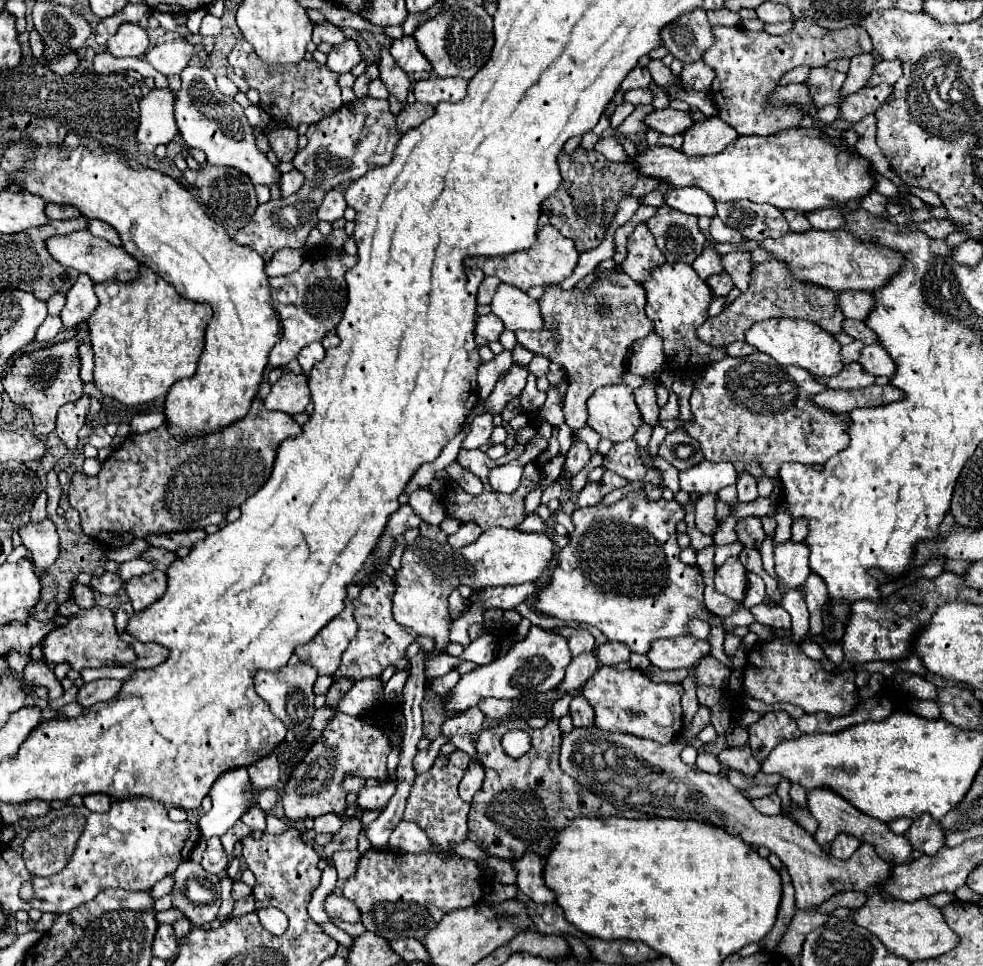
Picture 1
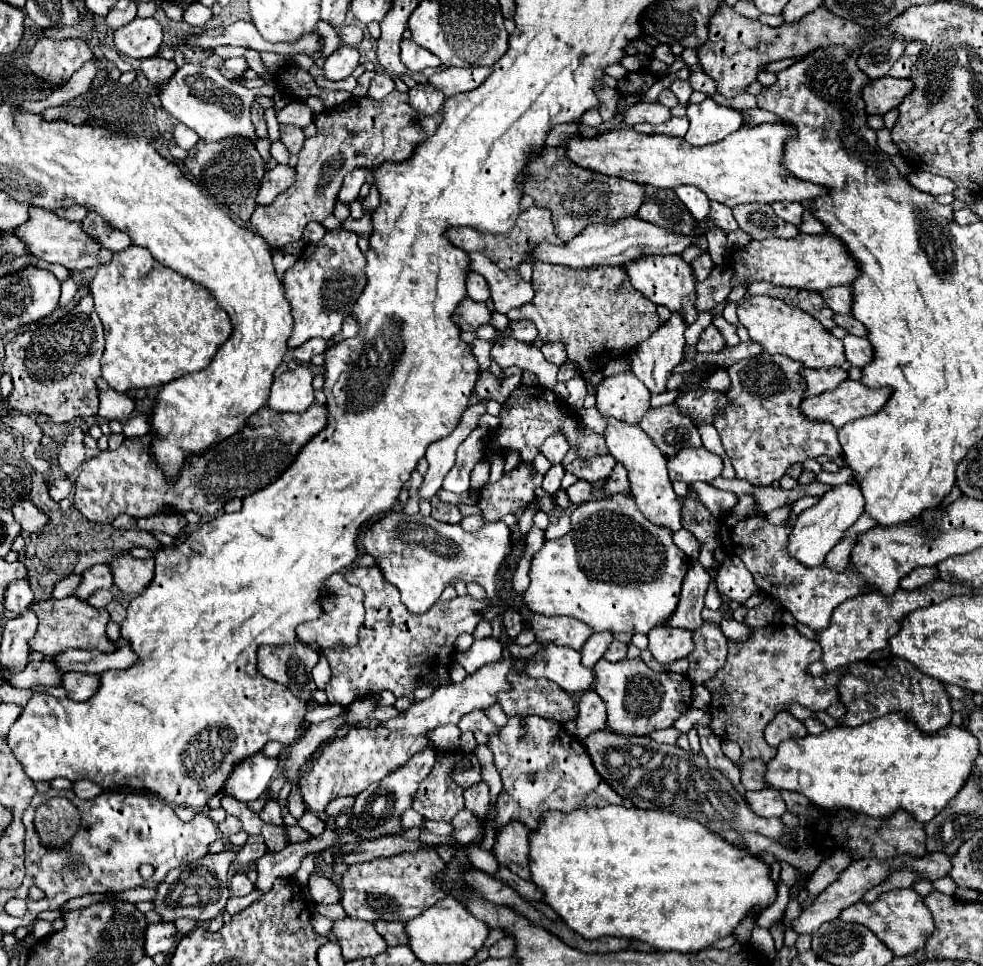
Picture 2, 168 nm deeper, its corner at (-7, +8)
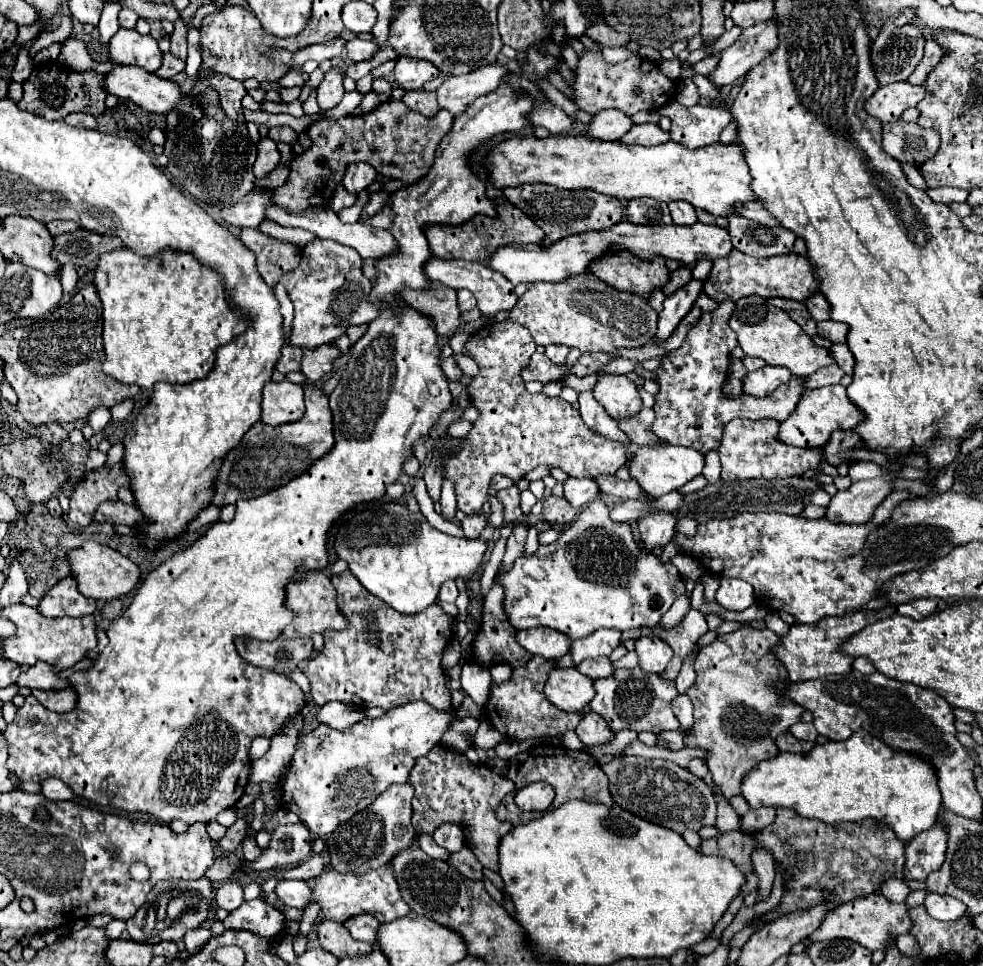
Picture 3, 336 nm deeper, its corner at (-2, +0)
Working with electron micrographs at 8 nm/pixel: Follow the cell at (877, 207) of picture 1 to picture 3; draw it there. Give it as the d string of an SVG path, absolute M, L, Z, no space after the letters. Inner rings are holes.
M943 187L943 189L925 189L925 193L937 201L937 203L953 203L953 201L965 201L967 199L967 191L959 191L959 189L951 189L951 187Z

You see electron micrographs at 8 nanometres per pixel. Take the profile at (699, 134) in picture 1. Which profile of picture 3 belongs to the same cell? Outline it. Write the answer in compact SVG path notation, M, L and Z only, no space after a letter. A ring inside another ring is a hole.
M669 101L661 111L671 117L671 139L687 149L699 149L719 141L721 131L731 121L729 111L709 105L683 107L677 101Z

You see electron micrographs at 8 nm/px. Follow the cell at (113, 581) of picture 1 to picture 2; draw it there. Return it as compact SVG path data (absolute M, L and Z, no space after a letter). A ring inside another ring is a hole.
M94 565L82 573L80 585L74 589L74 597L88 601L88 597L98 589L110 589L112 587L112 573L108 565Z

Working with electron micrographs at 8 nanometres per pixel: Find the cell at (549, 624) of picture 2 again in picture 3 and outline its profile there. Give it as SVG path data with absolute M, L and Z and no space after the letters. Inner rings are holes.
M547 627L519 631L517 641L531 655L541 655L545 659L561 659L571 651L571 639L567 639L565 633Z

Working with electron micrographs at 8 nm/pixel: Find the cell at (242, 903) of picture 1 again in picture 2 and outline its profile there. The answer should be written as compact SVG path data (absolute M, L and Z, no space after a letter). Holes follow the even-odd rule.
M326 827L326 831L318 837L312 837L302 843L292 843L276 853L266 853L262 859L256 861L256 871L258 871L256 889L266 893L272 889L274 879L292 877L298 871L298 867L306 855L328 849L336 837L338 837L338 833L330 827Z

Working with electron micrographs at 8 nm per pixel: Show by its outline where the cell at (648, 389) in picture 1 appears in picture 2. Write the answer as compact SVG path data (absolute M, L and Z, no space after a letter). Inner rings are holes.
M672 311L672 317L662 323L652 335L650 339L644 339L638 347L634 347L634 351L630 353L632 359L632 373L650 389L650 393L664 393L666 391L666 381L670 371L682 363L682 355L684 355L684 331L686 331L686 323L682 323L682 315L678 315L676 311Z

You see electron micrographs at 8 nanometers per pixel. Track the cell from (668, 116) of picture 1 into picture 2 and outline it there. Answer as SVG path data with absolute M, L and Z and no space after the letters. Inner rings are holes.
M646 101L636 103L622 113L622 123L628 127L634 127L636 123L658 125L658 123L664 123L668 119L670 119L670 109L666 109L660 103L646 103Z

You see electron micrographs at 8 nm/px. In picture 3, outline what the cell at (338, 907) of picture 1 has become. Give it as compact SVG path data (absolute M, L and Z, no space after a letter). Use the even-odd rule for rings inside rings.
M297 879L279 881L275 889L277 889L279 899L281 899L287 907L305 909L305 907L311 903L311 897L313 897L313 891L311 891L311 887L307 885L307 881L297 881Z

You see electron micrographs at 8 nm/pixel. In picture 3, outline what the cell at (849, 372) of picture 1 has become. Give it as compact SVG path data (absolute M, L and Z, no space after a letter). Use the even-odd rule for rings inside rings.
M719 303L719 307L711 313L703 313L701 321L687 333L683 345L673 351L657 371L637 369L635 373L643 379L659 379L659 395L655 397L655 423L653 431L657 437L669 441L671 445L693 447L699 453L709 449L717 449L721 443L723 425L735 417L747 419L777 419L785 421L797 407L801 393L805 391L805 379L791 377L791 381L783 383L773 395L757 399L749 395L739 395L735 399L723 397L723 381L727 377L727 365L731 349L737 345L737 337L729 327L729 317L735 309L735 303Z

